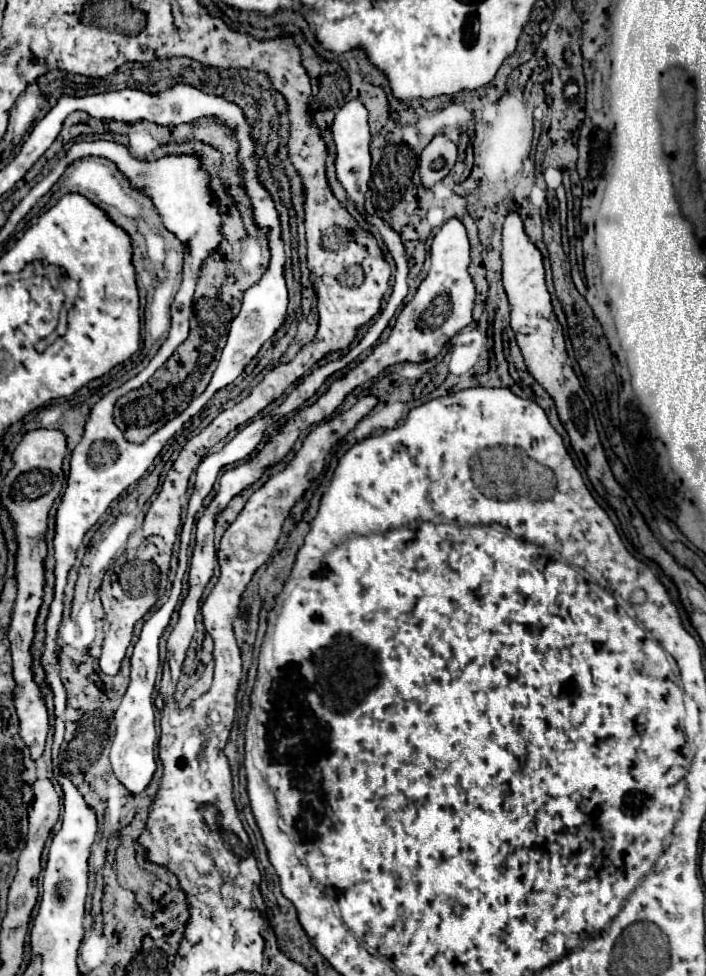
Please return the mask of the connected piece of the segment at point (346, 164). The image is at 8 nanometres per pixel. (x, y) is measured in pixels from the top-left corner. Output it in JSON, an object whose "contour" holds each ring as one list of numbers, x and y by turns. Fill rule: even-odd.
{"contour":[[360,100,346,102,334,116,332,122,332,136,336,144,336,156,334,156,334,168,336,178,354,202,356,210,364,216,364,194,368,190,368,180,372,176,372,158,370,158,370,128,368,128,368,112]]}

